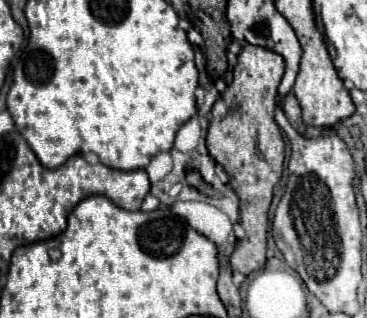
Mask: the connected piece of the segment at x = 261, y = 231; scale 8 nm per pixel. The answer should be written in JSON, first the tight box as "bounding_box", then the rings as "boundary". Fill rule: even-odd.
{"bounding_box":[207,46,285,274],"boundary":[[[245,46],[239,54],[237,66],[233,68],[233,82],[227,86],[227,90],[221,94],[221,98],[213,104],[213,120],[209,122],[207,130],[207,150],[215,162],[219,162],[225,172],[229,174],[229,186],[237,192],[241,200],[241,226],[245,228],[245,238],[241,240],[241,246],[235,248],[231,254],[231,266],[233,270],[239,270],[241,274],[251,274],[253,270],[261,270],[265,264],[265,250],[267,250],[267,224],[269,224],[269,206],[273,198],[273,186],[281,180],[283,172],[283,136],[281,130],[273,118],[275,112],[275,96],[277,96],[277,86],[281,82],[285,70],[283,58],[267,48],[261,46]]]}

